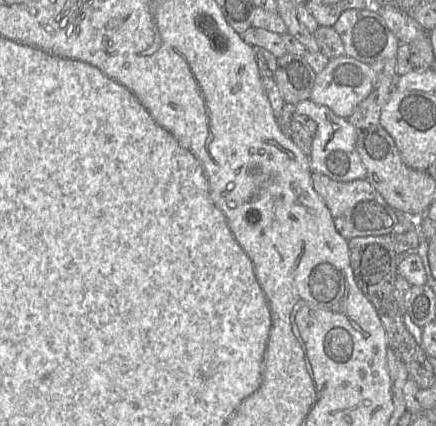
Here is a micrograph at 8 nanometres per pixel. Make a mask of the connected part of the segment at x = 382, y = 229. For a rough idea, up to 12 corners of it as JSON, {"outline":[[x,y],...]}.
{"outline":[[312,172],[336,230],[355,237],[398,232],[396,210],[367,179]]}

